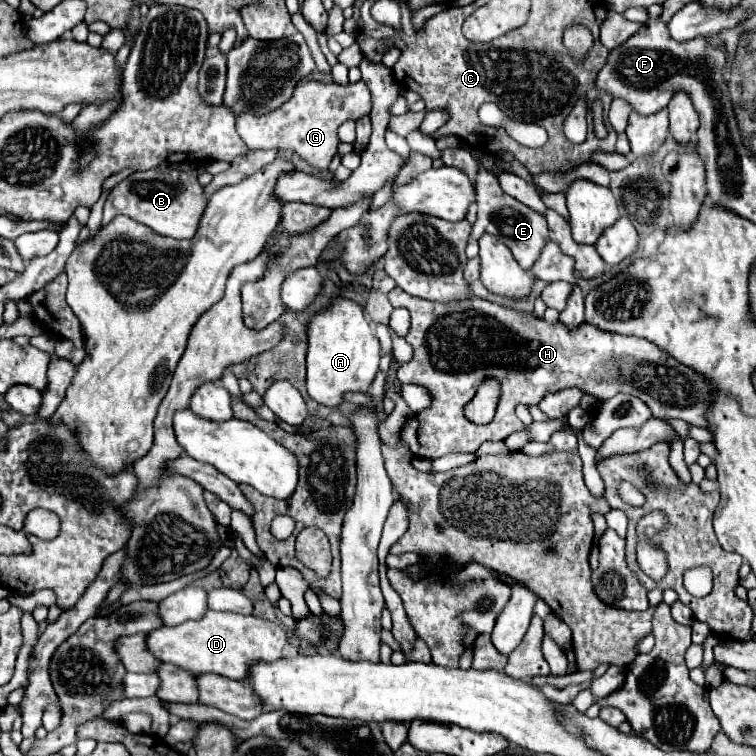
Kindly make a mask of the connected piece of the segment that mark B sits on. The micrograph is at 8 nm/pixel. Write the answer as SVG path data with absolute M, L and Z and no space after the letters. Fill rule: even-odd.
M157 167L151 171L137 171L129 175L109 193L103 207L103 223L109 223L115 215L127 215L159 235L173 239L191 239L191 235L195 235L199 227L207 203L209 197L205 195L205 189L195 175L173 167Z

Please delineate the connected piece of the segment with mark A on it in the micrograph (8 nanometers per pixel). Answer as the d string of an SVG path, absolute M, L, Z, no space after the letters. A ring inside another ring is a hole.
M335 297L331 307L317 313L309 323L307 351L307 393L319 405L337 407L343 393L365 393L379 371L381 347L363 315L363 309L343 297Z

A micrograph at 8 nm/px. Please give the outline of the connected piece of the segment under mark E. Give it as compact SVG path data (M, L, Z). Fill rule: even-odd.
M479 189L477 191L477 207L479 209L477 209L477 221L473 223L473 237L479 239L485 233L497 237L501 243L505 243L511 249L515 261L523 269L531 269L535 259L539 257L539 251L543 249L543 243L547 241L547 221L539 213L527 209L517 199L503 193L501 189L493 189L493 191Z

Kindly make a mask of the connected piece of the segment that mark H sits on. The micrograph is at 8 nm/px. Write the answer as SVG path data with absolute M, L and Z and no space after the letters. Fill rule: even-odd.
M395 287L389 291L389 303L393 307L405 307L411 313L411 329L405 341L413 347L413 359L397 369L397 379L401 383L417 383L431 391L433 405L431 409L409 417L401 429L401 437L409 443L409 449L415 457L437 459L447 453L475 453L485 441L505 441L513 431L523 429L525 425L517 419L515 407L519 403L537 405L547 393L561 389L577 387L599 399L609 399L617 393L629 393L639 397L655 417L673 417L683 419L691 425L707 429L707 407L711 405L711 385L699 377L699 373L683 367L683 363L671 359L665 351L659 351L655 343L647 339L635 339L627 335L615 335L607 331L597 331L589 323L583 323L575 331L567 331L561 323L549 325L535 315L523 315L503 305L489 303L485 299L465 299L461 303L435 303L419 297L407 295L403 289ZM483 379L497 379L501 383L501 395L495 419L489 425L475 425L463 419L463 407L475 397Z

